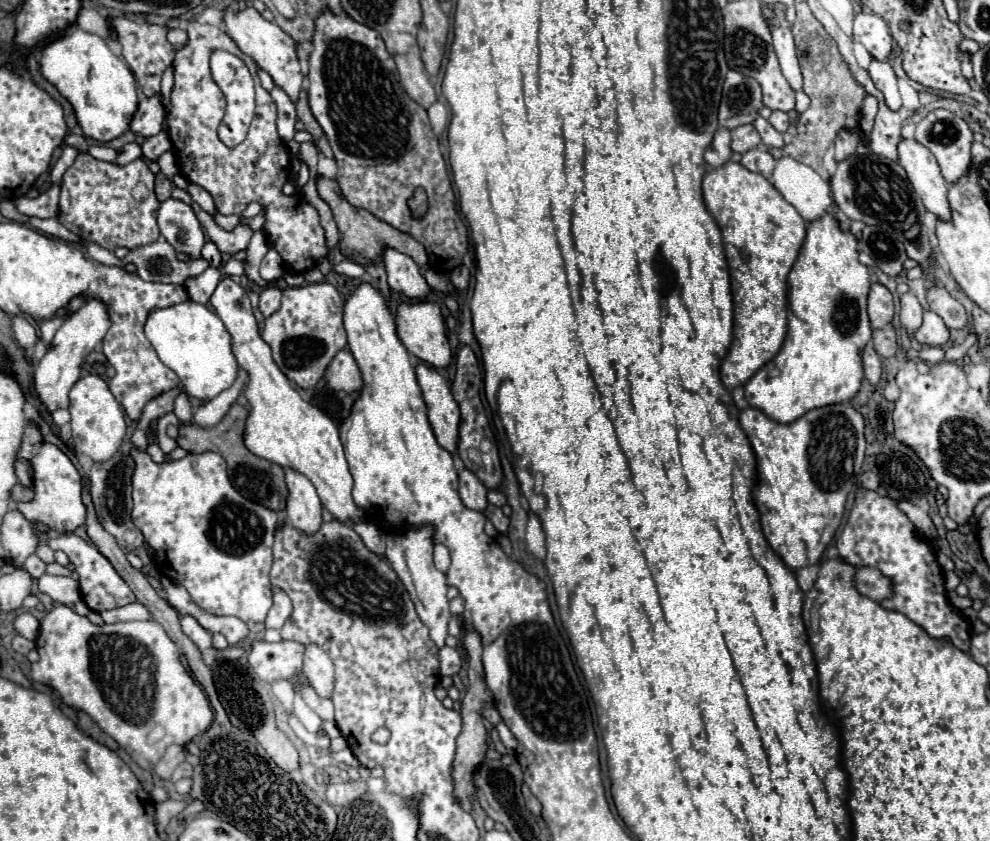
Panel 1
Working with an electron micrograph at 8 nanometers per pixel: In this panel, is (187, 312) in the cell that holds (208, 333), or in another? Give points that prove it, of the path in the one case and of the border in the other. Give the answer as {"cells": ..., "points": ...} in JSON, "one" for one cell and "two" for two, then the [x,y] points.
{"cells":"one","points":[[191,330]]}

